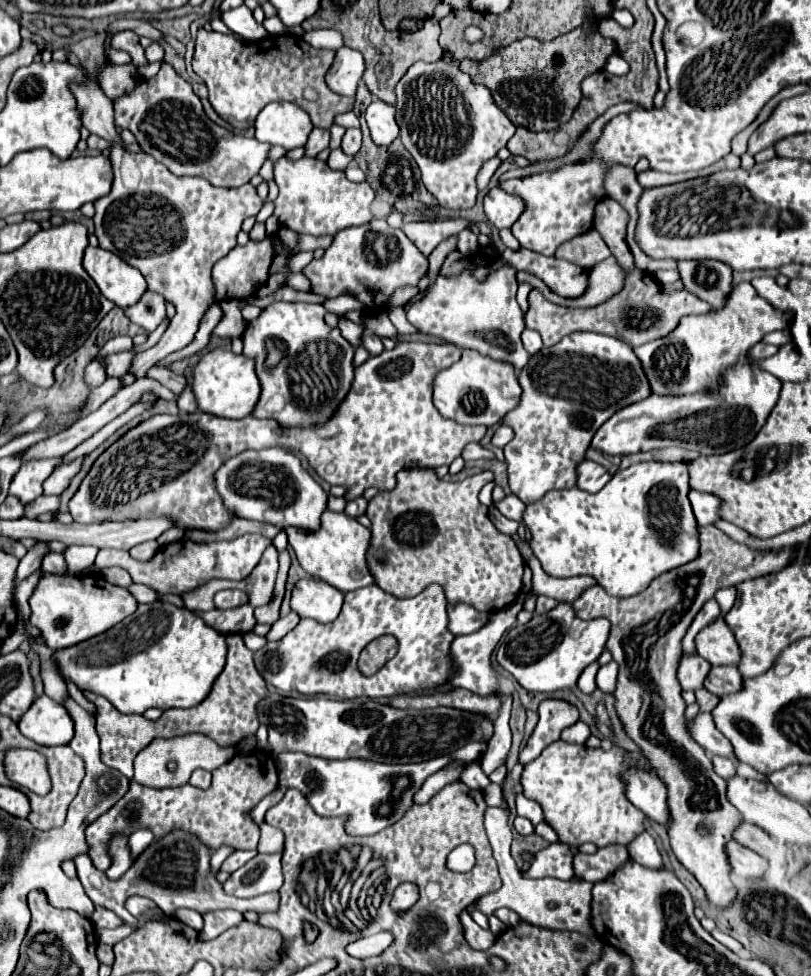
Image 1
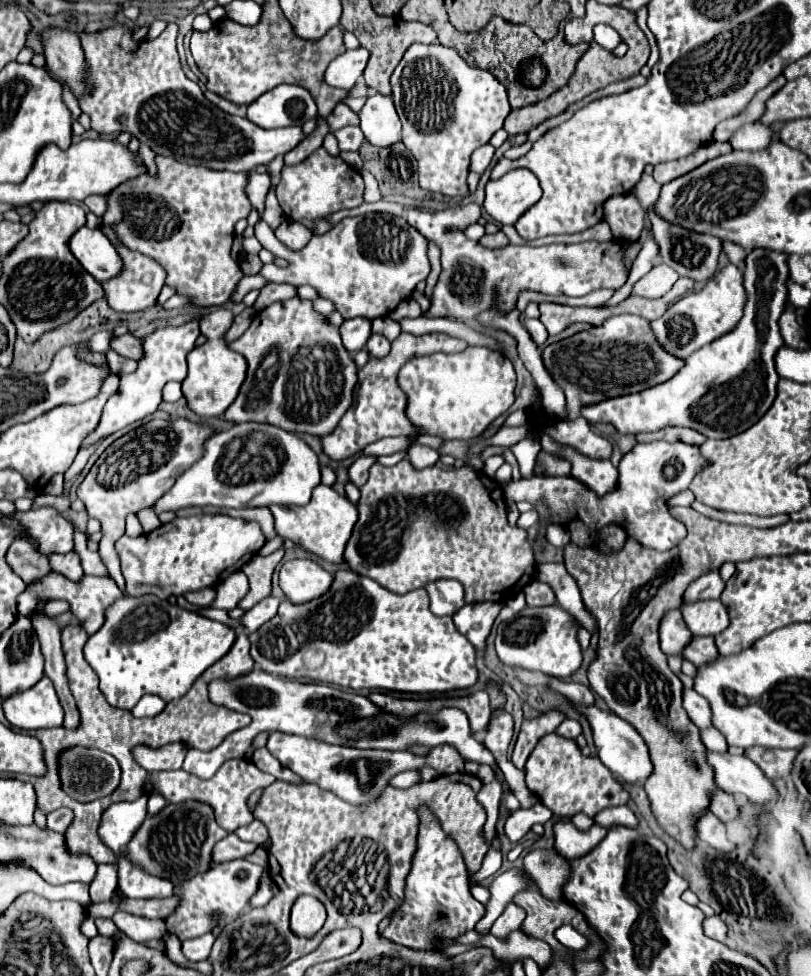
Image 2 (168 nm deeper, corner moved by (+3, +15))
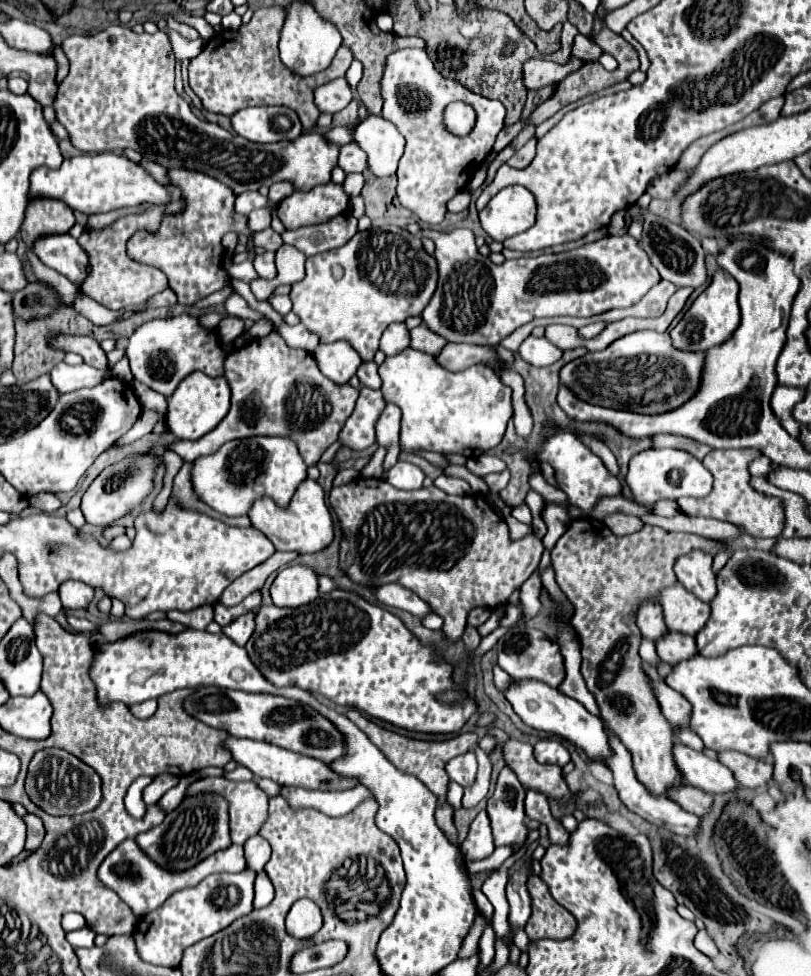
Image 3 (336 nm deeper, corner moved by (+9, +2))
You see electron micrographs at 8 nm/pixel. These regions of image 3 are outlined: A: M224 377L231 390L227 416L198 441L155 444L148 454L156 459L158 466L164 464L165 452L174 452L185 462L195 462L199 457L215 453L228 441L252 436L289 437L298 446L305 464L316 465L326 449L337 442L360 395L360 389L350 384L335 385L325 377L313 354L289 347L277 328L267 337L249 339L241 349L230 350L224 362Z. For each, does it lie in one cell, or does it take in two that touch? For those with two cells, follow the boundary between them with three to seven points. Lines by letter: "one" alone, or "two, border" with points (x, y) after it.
A: one

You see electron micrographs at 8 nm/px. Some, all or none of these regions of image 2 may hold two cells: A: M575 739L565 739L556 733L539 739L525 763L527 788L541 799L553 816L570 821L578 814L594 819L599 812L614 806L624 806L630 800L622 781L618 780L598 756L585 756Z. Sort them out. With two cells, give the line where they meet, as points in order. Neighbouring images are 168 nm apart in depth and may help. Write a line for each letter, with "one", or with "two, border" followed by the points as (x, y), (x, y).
A: one

